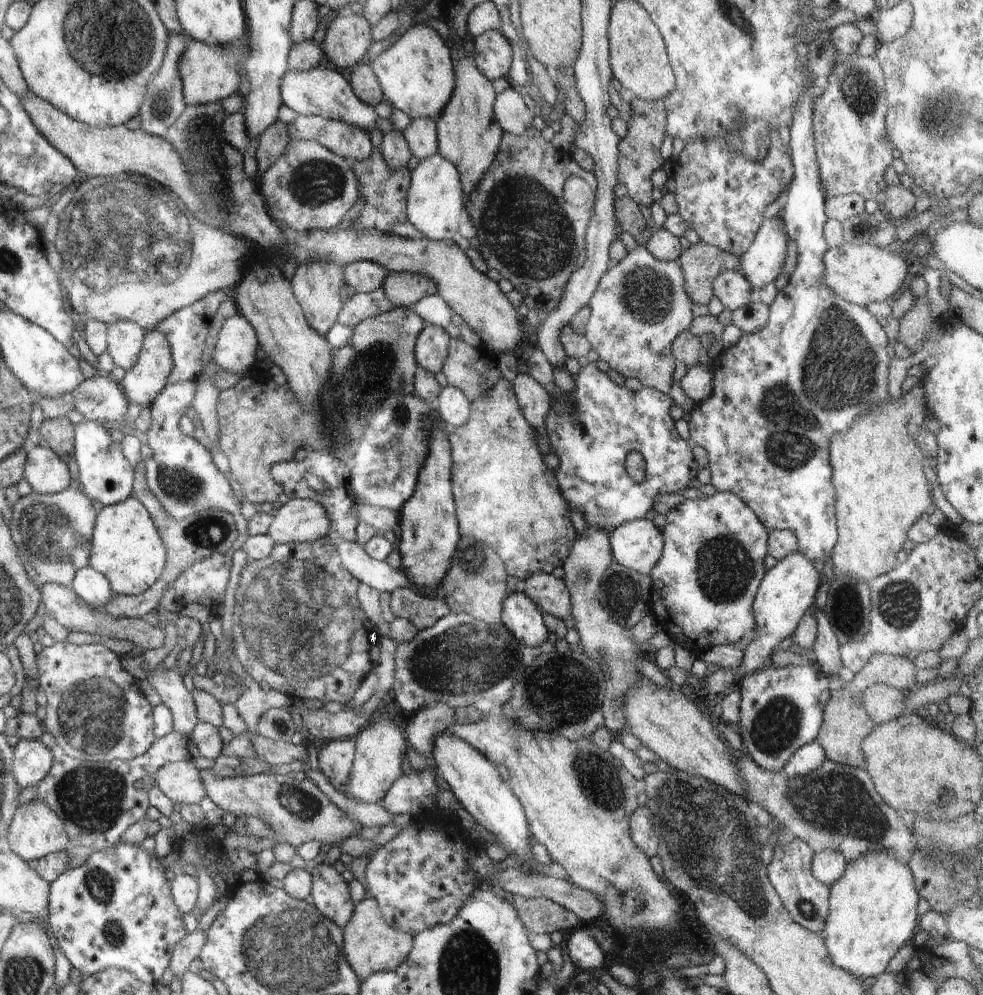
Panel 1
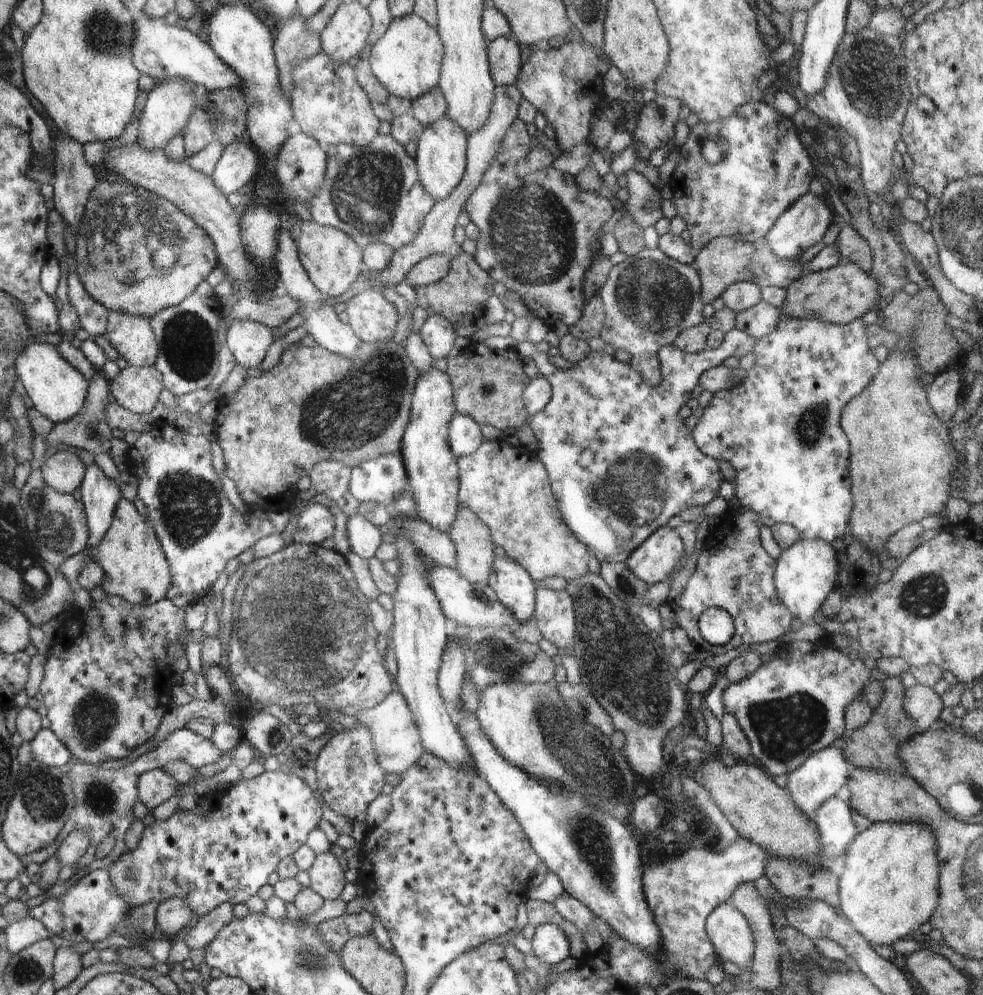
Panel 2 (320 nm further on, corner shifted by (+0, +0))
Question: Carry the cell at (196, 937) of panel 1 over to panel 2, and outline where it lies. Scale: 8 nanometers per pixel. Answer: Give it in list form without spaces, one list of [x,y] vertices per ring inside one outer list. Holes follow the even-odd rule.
[[[222,903],[208,915],[198,920],[196,926],[190,928],[190,931],[184,937],[184,941],[190,950],[195,948],[205,948],[215,938],[229,922],[232,922],[233,904]]]

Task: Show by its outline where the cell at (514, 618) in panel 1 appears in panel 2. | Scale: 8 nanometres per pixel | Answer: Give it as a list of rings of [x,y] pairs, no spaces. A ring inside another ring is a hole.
[[[508,555],[496,556],[486,582],[504,608],[507,608],[520,624],[532,619],[537,584],[517,560]]]

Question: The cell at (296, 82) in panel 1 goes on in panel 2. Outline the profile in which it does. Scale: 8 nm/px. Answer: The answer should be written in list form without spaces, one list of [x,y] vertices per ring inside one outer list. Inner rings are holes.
[[[141,13],[135,15],[134,26],[134,63],[144,75],[154,80],[184,79],[212,91],[241,88],[237,74],[196,33],[170,25],[164,17],[150,18]]]

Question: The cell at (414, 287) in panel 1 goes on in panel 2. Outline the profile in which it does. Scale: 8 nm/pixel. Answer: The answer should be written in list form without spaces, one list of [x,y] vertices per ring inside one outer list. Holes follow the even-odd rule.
[[[443,254],[428,255],[408,272],[406,283],[412,288],[426,286],[442,280],[451,267],[451,257]]]

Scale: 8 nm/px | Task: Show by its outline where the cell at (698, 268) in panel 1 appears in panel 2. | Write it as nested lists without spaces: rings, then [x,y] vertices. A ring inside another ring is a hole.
[[[716,237],[705,245],[694,262],[701,278],[701,299],[703,304],[714,302],[728,288],[738,281],[748,281],[764,287],[780,287],[786,290],[797,278],[806,274],[799,258],[778,256],[766,237],[755,243],[738,242],[730,237]]]

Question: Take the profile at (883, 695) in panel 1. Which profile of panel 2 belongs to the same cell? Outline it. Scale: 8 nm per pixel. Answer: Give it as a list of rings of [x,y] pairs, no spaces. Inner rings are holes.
[[[918,684],[905,689],[904,706],[908,716],[922,731],[926,731],[945,708],[940,695],[933,688]]]

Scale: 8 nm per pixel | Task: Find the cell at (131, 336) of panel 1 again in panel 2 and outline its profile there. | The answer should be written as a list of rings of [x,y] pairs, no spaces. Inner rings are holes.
[[[110,311],[102,334],[128,365],[151,367],[158,358],[159,345],[151,319],[122,311]]]

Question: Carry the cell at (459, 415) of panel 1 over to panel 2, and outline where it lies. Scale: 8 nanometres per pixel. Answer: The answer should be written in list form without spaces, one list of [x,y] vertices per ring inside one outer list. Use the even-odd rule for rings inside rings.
[[[455,412],[449,424],[449,443],[457,458],[476,452],[483,439],[479,424],[473,418]]]

